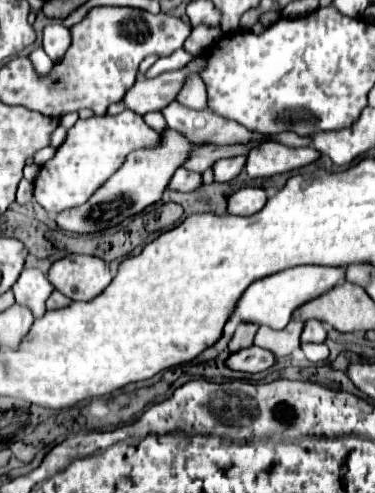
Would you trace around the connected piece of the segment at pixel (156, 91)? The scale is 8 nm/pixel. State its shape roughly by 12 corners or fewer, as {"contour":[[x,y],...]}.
{"contour":[[203,57],[155,79],[137,79],[123,97],[137,115],[161,111],[185,77],[199,73]]}

